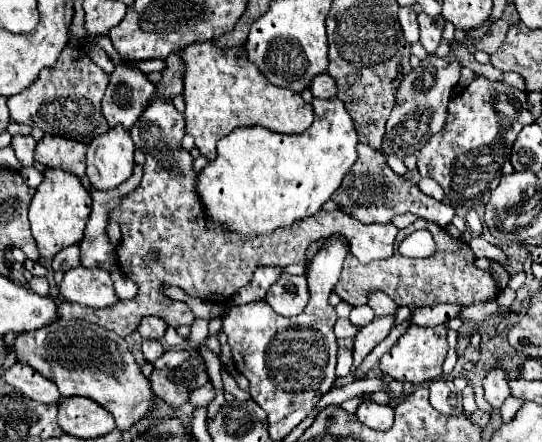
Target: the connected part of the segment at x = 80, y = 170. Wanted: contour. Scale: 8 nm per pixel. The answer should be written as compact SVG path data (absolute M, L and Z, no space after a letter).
M47 134L41 142L37 142L35 158L47 168L61 168L77 176L83 176L85 174L85 152L87 152L87 144L83 142Z

